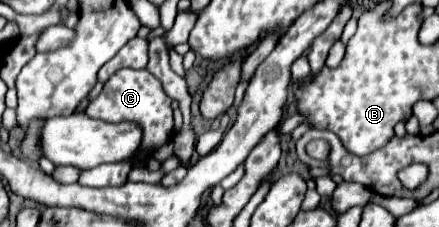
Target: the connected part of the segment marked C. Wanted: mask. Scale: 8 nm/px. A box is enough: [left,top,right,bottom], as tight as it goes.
[86,69,174,153]

